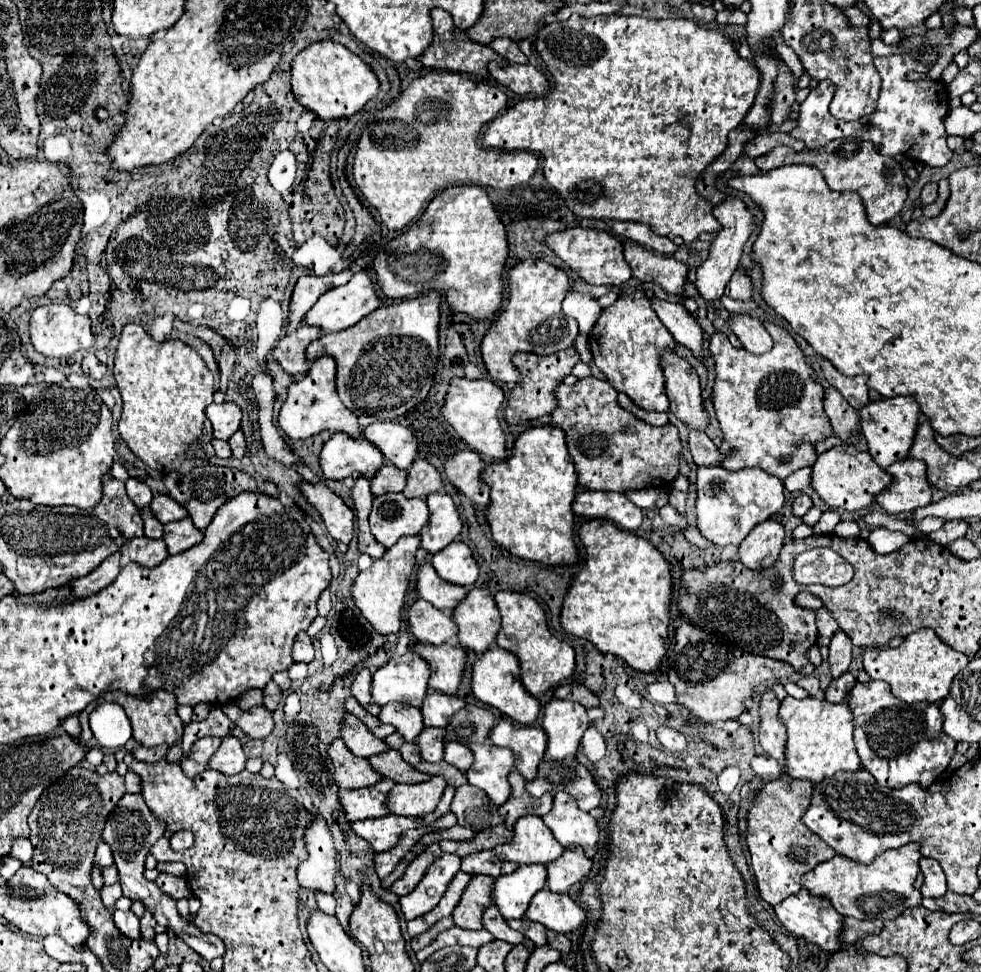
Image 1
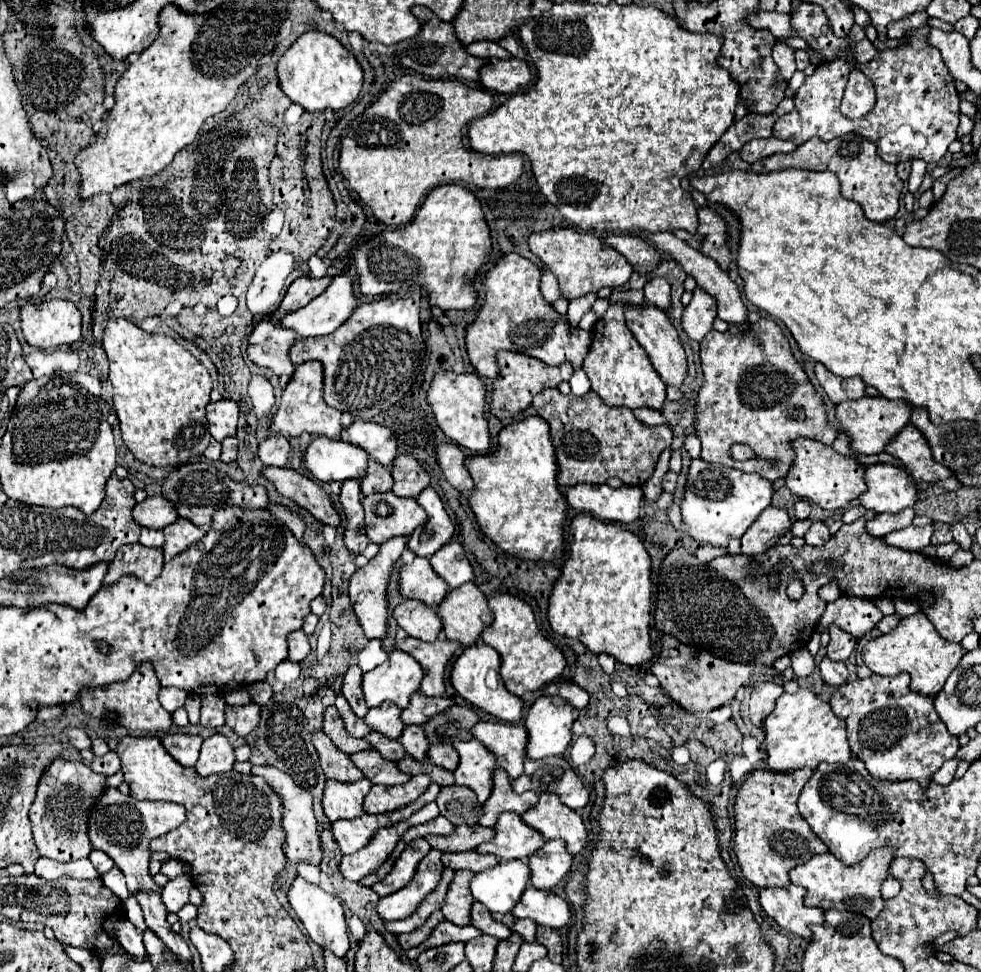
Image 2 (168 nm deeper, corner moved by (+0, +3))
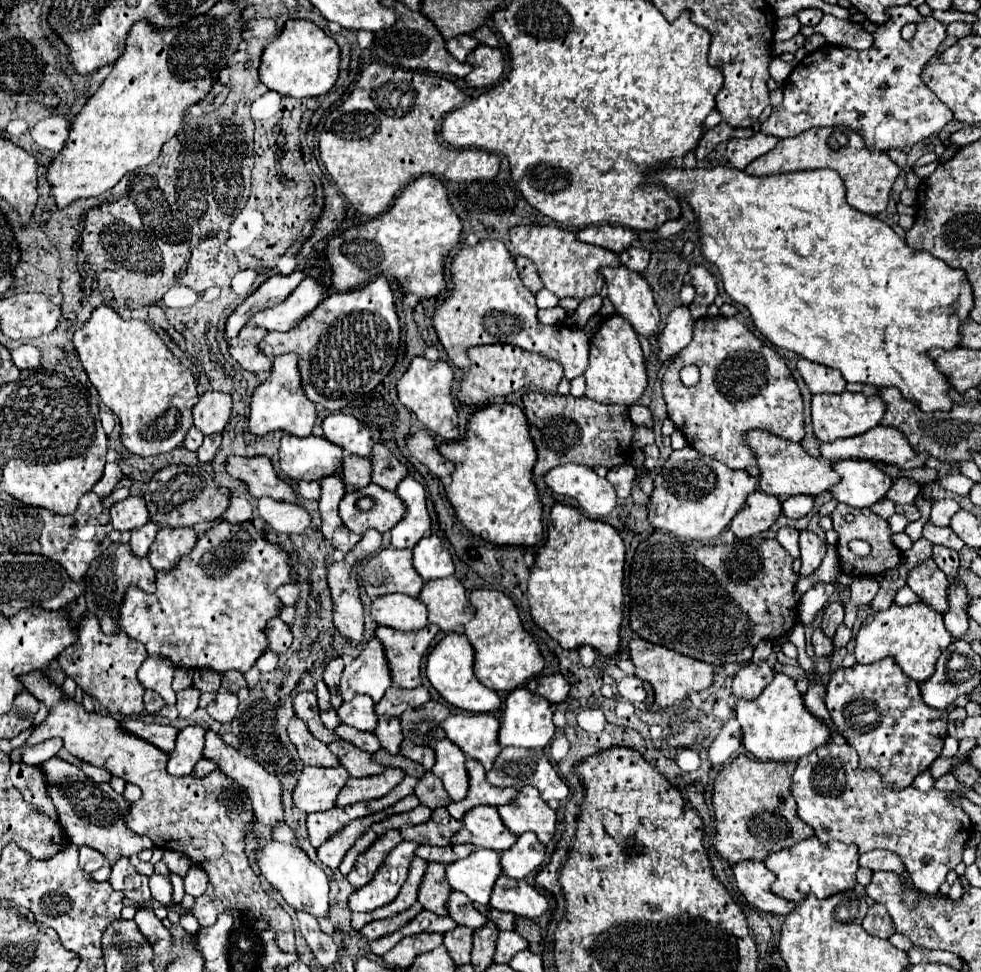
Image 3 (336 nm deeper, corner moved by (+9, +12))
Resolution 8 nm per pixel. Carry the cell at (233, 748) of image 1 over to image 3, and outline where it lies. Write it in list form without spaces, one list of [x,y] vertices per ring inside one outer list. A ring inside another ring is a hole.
[[[194,724],[186,726],[178,734],[178,746],[168,760],[168,772],[172,776],[188,776],[196,764],[204,758],[204,728]]]

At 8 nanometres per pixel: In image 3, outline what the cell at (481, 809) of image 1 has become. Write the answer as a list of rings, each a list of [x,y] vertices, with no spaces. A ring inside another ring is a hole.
[[[426,772],[422,776],[422,780],[418,782],[414,794],[420,798],[420,802],[432,810],[436,808],[446,808],[452,800],[446,794],[446,788],[442,786],[442,780],[438,776],[434,776],[432,772]]]

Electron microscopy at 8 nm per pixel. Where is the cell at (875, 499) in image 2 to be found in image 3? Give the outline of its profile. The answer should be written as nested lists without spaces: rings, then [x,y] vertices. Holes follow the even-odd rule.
[[[840,460],[834,468],[842,476],[842,482],[832,486],[830,492],[838,502],[854,508],[868,508],[874,502],[880,502],[894,482],[890,474],[870,460]]]

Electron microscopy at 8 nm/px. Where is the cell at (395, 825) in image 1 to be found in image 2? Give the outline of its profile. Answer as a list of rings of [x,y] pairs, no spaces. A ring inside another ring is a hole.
[[[361,815],[355,819],[333,821],[331,833],[341,853],[347,855],[347,853],[355,853],[361,847],[365,847],[377,829],[389,827],[389,825],[391,825],[389,815]]]

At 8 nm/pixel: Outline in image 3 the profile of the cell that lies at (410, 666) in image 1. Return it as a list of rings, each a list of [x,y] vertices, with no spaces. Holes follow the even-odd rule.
[[[370,638],[360,656],[344,668],[340,680],[340,694],[348,702],[358,694],[368,694],[374,702],[380,702],[386,690],[392,686],[392,672],[378,638]]]

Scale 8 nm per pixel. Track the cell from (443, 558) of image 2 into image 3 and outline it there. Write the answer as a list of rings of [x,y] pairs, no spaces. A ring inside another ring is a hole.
[[[428,534],[414,548],[414,568],[424,580],[446,578],[454,574],[454,560],[444,544],[444,540],[436,534]]]

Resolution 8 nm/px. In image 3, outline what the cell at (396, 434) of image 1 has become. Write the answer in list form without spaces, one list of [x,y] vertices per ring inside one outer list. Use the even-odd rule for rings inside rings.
[[[342,412],[328,414],[322,420],[322,428],[324,428],[324,438],[342,446],[346,452],[358,456],[372,454],[374,440],[370,436],[370,430],[362,426],[362,422],[356,420],[352,414],[342,414]]]

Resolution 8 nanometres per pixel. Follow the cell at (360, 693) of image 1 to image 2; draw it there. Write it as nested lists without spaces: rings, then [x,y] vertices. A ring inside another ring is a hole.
[[[351,665],[343,677],[343,687],[341,687],[341,693],[345,695],[345,699],[349,701],[353,713],[363,719],[365,713],[369,711],[367,705],[363,703],[363,691],[361,691],[361,669],[359,665]]]

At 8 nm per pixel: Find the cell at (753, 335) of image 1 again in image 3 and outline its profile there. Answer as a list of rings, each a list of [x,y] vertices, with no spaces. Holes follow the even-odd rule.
[[[692,264],[688,274],[690,274],[692,286],[696,290],[696,296],[690,304],[690,312],[698,320],[698,318],[706,316],[706,308],[710,304],[714,304],[714,298],[718,294],[718,284],[716,284],[716,276],[702,264]]]

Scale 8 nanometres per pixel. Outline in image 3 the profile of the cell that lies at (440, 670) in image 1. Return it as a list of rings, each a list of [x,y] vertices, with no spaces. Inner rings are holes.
[[[378,626],[376,638],[382,642],[386,650],[386,658],[392,670],[392,680],[398,686],[416,688],[422,684],[422,676],[420,676],[422,658],[426,656],[436,632],[438,630],[432,626],[416,632],[402,632],[402,630]]]

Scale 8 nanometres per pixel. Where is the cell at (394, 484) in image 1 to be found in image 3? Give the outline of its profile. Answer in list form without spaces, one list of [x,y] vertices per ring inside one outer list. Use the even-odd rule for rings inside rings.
[[[354,454],[344,458],[342,480],[346,484],[346,492],[354,492],[354,490],[368,486],[370,478],[372,478],[370,458],[362,458],[362,456],[354,456]]]

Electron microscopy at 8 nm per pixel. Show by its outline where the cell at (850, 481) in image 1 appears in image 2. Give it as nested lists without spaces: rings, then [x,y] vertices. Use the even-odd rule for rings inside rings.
[[[795,439],[791,445],[795,451],[795,463],[785,477],[785,487],[793,495],[817,503],[823,509],[841,509],[865,491],[865,467],[859,465],[853,457],[843,457],[835,453],[833,447],[827,447],[813,439]]]

